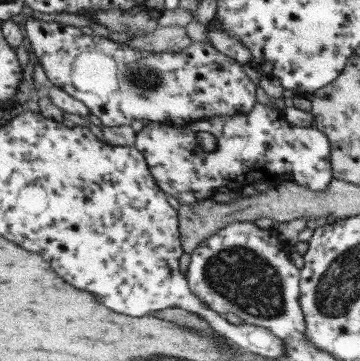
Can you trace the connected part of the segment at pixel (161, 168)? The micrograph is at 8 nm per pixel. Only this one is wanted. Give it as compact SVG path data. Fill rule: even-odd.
M259 102L249 113L213 116L211 123L199 120L183 128L150 121L136 133L134 146L143 154L161 192L173 195L182 205L212 200L211 195L221 187L245 191L259 182L275 186L291 181L311 192L325 192L334 178L327 135L313 125L294 126L276 106ZM199 131L217 137L213 151L201 148L196 139Z

